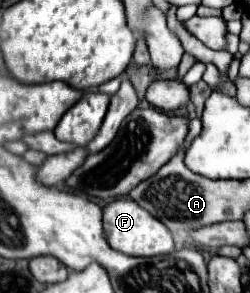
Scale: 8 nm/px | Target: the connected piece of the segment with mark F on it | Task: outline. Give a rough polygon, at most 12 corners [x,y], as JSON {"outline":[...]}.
{"outline":[[129,197],[103,207],[103,237],[115,251],[173,251],[171,231]]}

